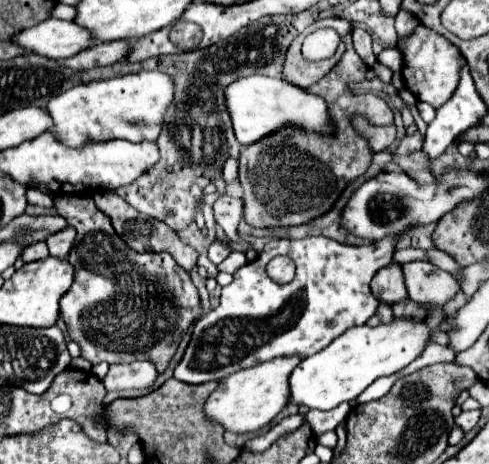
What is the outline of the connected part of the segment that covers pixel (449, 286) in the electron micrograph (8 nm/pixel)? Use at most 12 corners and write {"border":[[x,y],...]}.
{"border":[[428,261],[404,263],[408,297],[430,305],[432,339],[448,345],[438,331],[442,305],[460,285]]}

